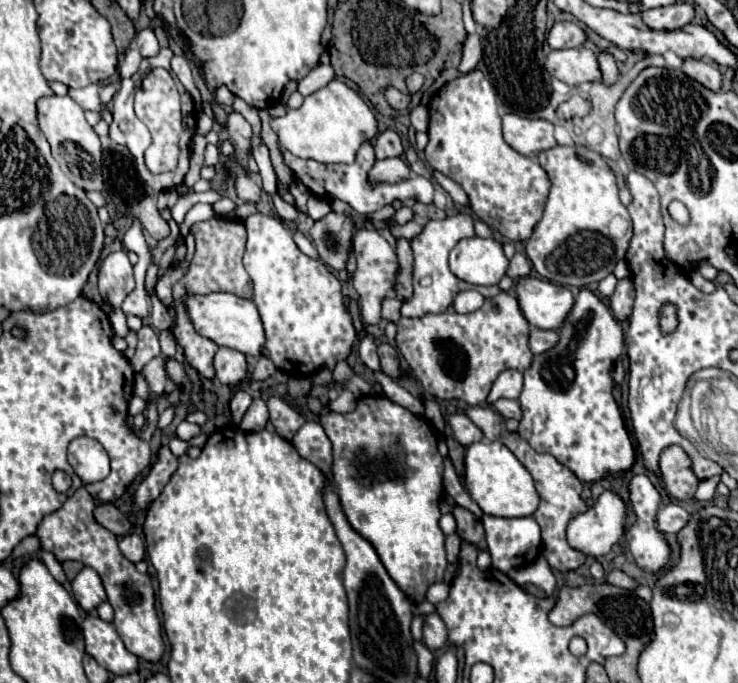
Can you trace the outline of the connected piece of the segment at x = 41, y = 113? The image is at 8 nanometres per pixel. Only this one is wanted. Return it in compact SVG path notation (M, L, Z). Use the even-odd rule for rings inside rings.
M46 96L38 100L38 122L46 136L52 156L58 160L62 170L82 190L104 190L102 180L102 148L96 132L84 118L84 110L70 96Z

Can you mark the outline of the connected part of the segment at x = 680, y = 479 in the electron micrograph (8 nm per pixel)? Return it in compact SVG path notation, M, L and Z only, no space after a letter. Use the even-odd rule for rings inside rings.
M670 446L664 450L660 458L660 470L662 470L662 480L666 492L680 500L688 502L694 498L694 492L698 488L698 480L690 470L690 458L686 452L678 446Z

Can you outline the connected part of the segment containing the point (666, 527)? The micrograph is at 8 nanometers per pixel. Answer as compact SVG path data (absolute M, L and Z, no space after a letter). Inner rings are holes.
M668 504L668 506L662 506L656 514L656 526L662 534L676 534L686 522L688 522L690 514L680 508L678 504Z

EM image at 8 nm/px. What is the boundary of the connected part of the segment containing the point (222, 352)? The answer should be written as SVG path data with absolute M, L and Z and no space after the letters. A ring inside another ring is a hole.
M218 348L214 356L214 368L216 368L216 378L228 386L240 384L240 380L244 380L248 374L246 356L232 348Z

